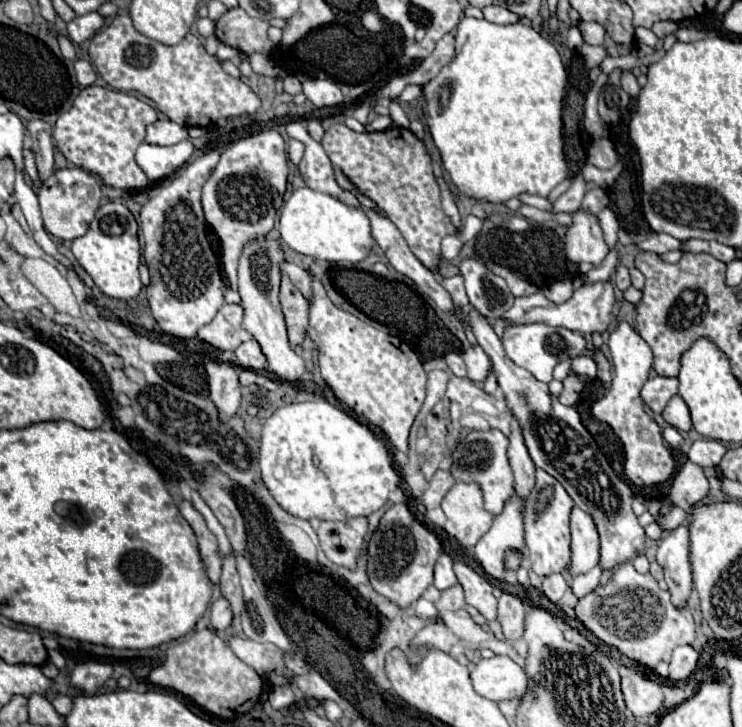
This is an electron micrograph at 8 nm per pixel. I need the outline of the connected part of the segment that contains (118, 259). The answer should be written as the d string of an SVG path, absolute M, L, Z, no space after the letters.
M107 202L97 212L85 236L75 238L71 250L77 262L85 268L85 272L95 280L103 294L119 300L135 298L143 284L139 280L139 262L141 262L141 246L137 240L137 222L133 214L121 202Z

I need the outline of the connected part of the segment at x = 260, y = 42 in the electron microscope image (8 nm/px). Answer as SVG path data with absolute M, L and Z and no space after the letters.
M231 8L217 20L215 34L223 44L229 44L239 52L267 54L275 46L267 38L267 28L269 22L251 18L243 8Z

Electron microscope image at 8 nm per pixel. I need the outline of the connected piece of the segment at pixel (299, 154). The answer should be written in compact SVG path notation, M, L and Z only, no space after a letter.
M291 140L289 142L289 146L287 146L287 154L289 154L289 162L293 162L295 166L301 162L301 158L303 158L303 150L305 150L305 146L301 144L301 142L297 142L297 140Z

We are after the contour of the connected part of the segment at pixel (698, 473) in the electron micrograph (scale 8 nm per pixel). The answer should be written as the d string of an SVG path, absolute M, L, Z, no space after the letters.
M687 462L673 478L671 490L665 500L669 500L673 506L679 506L689 512L695 504L705 500L707 492L709 492L709 482L707 482L701 466Z

